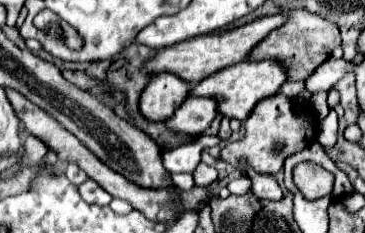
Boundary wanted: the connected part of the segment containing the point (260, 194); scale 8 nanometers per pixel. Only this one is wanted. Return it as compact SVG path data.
M242 161L242 166L252 181L251 188L256 197L272 201L282 199L282 189L272 175L258 174L244 161Z

